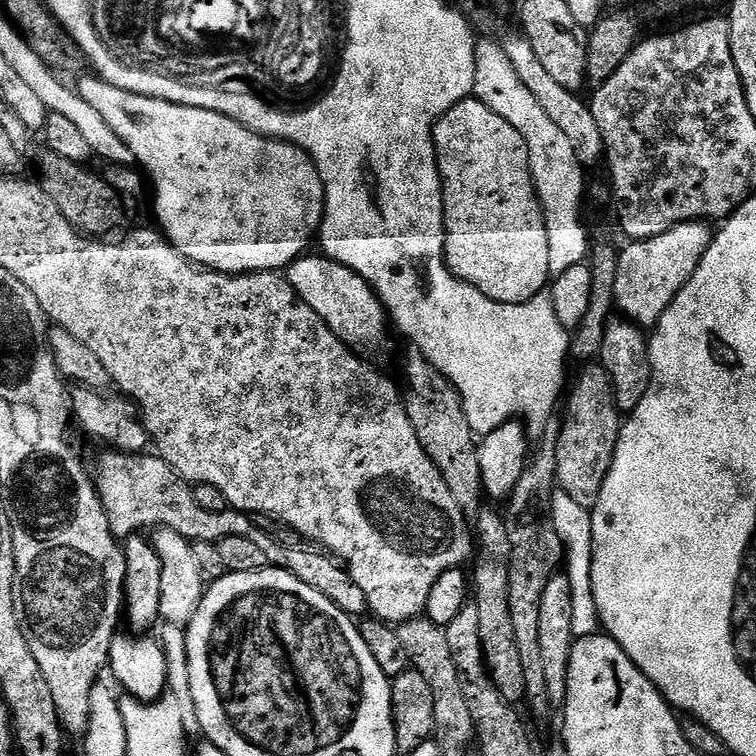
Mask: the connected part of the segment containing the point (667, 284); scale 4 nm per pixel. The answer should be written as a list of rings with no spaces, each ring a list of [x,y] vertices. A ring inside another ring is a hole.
[[[691,220],[690,222],[686,222],[685,224],[679,224],[678,226],[674,226],[670,230],[666,230],[666,234],[658,234],[654,238],[646,238],[645,240],[633,240],[631,242],[625,243],[625,248],[622,247],[618,252],[618,279],[614,282],[614,294],[616,295],[615,307],[617,309],[620,308],[625,317],[631,320],[632,323],[640,325],[641,329],[648,330],[655,325],[657,320],[662,318],[662,314],[665,310],[670,306],[670,302],[674,302],[674,298],[678,294],[678,290],[682,290],[682,286],[686,286],[686,282],[690,282],[690,278],[694,274],[694,270],[698,270],[698,262],[702,257],[706,254],[706,250],[708,247],[712,245],[712,237],[714,235],[713,229],[707,223],[701,222],[699,220]]]

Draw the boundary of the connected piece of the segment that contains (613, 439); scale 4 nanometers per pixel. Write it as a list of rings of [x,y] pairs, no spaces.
[[[592,362],[580,372],[576,385],[566,396],[568,409],[562,415],[560,437],[556,443],[556,484],[578,506],[589,510],[596,507],[598,494],[612,465],[614,450],[622,427],[622,413],[612,393],[612,379],[599,363]]]

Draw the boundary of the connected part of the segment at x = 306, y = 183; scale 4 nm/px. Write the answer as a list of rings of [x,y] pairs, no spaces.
[[[95,74],[82,77],[80,84],[78,83],[78,91],[82,98],[86,98],[86,102],[90,102],[90,106],[94,106],[94,110],[98,110],[98,114],[102,114],[110,122],[110,128],[130,146],[130,150],[136,156],[136,164],[146,173],[147,179],[149,181],[152,179],[152,184],[156,187],[156,216],[161,224],[159,227],[166,233],[169,242],[187,260],[201,264],[204,268],[213,268],[216,272],[228,272],[231,276],[240,276],[244,272],[280,272],[309,251],[308,243],[311,240],[313,243],[320,221],[324,219],[324,183],[312,159],[297,144],[289,144],[287,140],[272,140],[269,136],[260,136],[259,133],[250,130],[234,118],[228,118],[214,110],[182,106],[174,102],[134,94],[118,86],[110,86]]]

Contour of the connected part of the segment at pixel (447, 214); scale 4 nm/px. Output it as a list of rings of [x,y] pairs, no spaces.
[[[469,98],[458,102],[446,115],[440,117],[436,127],[432,129],[432,141],[436,147],[436,166],[440,169],[440,184],[444,187],[444,261],[448,268],[460,280],[465,280],[470,286],[474,286],[486,298],[503,304],[525,304],[530,298],[541,295],[549,287],[553,279],[550,270],[550,234],[544,221],[544,210],[540,205],[540,199],[536,197],[536,187],[530,174],[530,154],[526,150],[526,142],[506,118],[498,118],[490,106],[486,106],[481,100]]]

